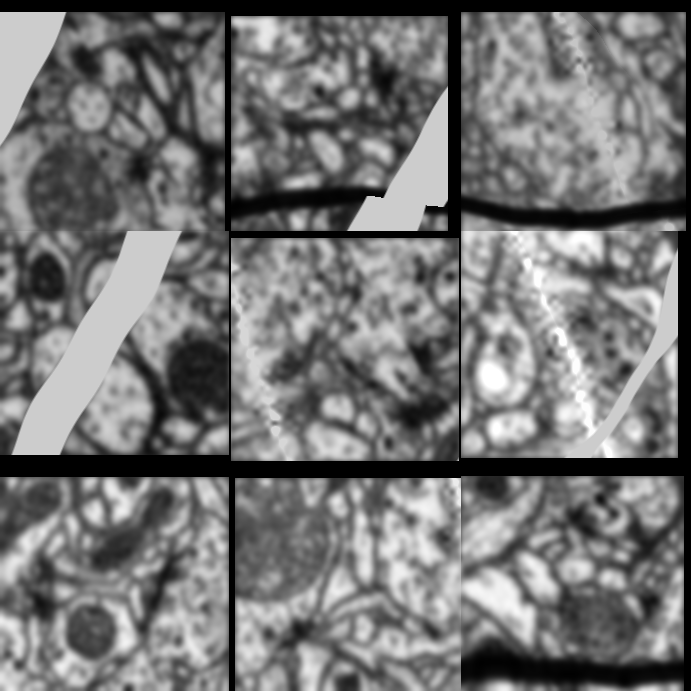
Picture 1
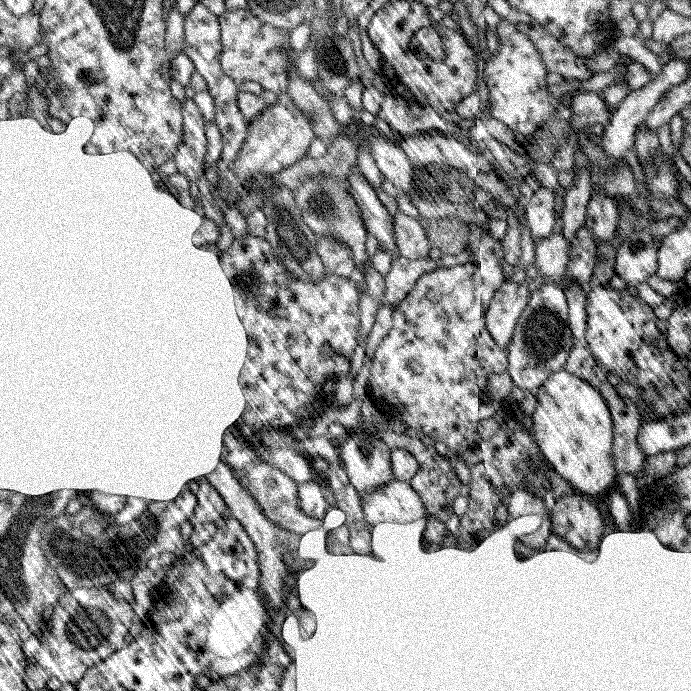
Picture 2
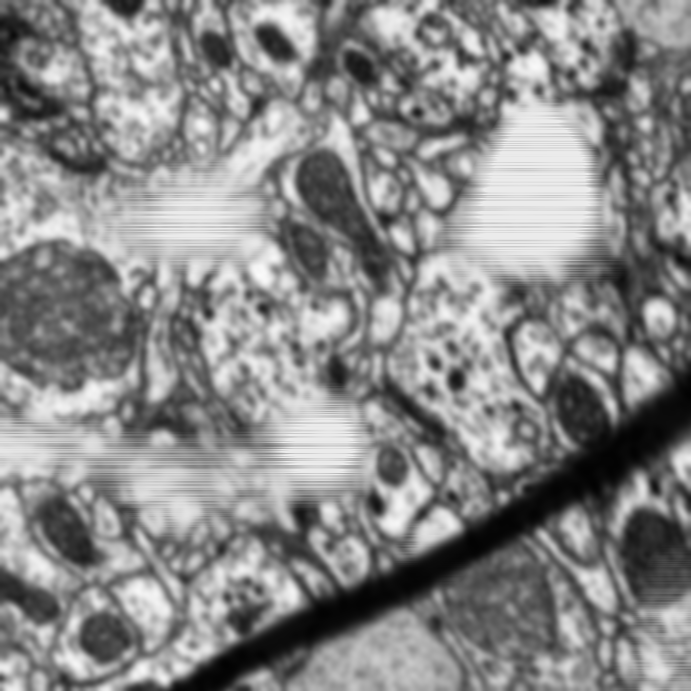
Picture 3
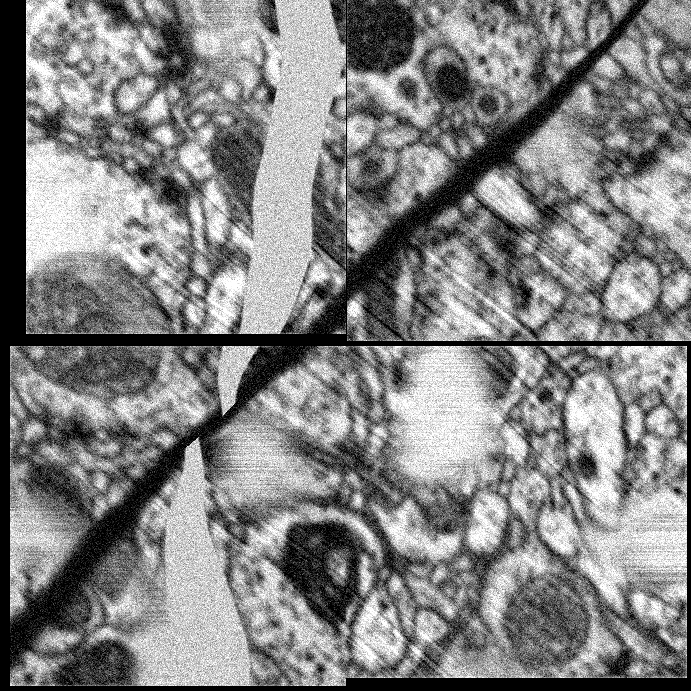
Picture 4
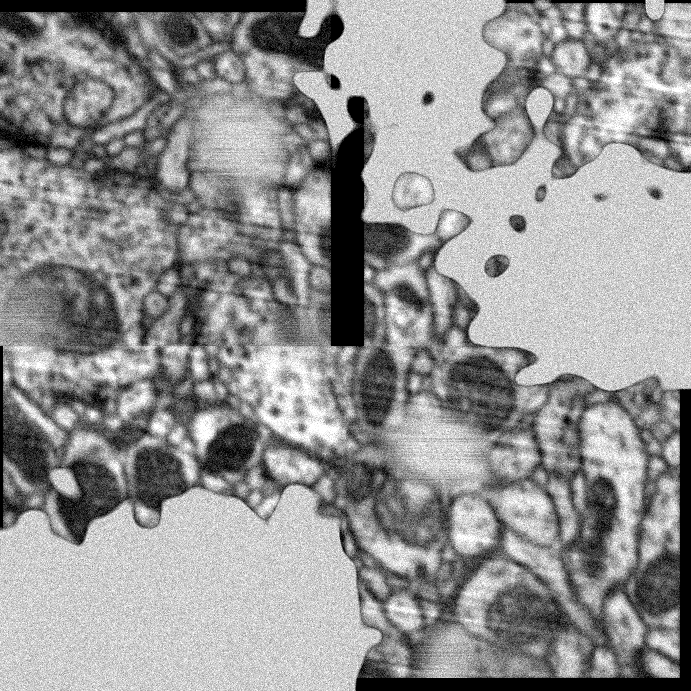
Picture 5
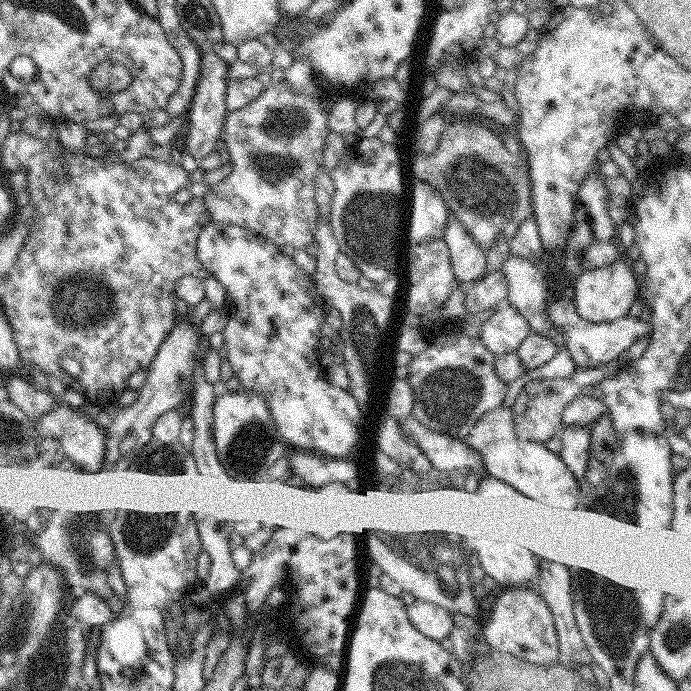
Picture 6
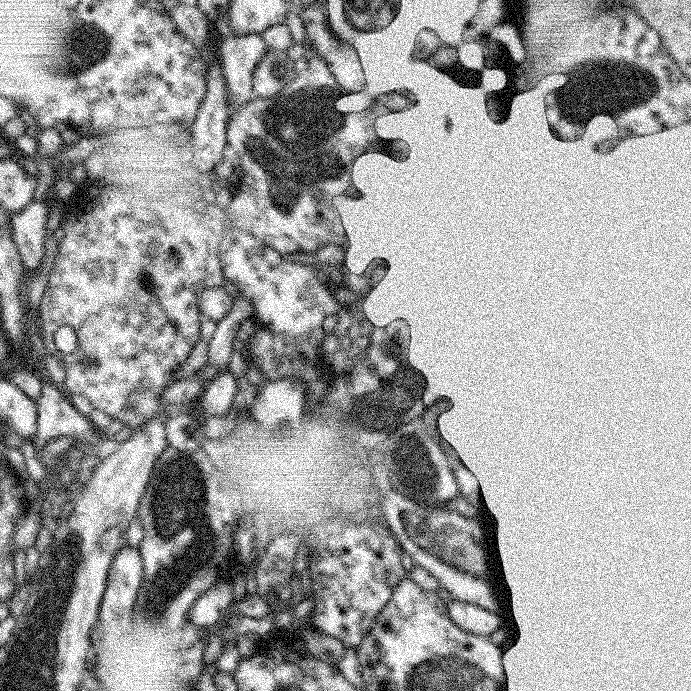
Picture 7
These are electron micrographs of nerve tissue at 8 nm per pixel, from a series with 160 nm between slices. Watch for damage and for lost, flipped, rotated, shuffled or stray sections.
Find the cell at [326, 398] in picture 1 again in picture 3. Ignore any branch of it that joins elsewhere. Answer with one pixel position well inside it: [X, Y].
[394, 487]

